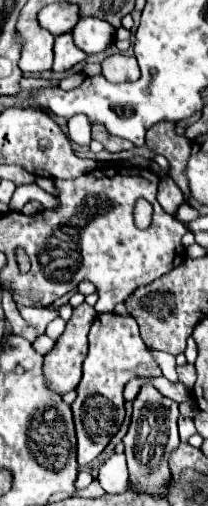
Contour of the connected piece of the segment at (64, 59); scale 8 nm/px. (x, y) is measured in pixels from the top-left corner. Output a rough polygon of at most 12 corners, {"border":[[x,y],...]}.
{"border":[[72,33],[56,37],[52,71],[66,71],[88,55]]}

